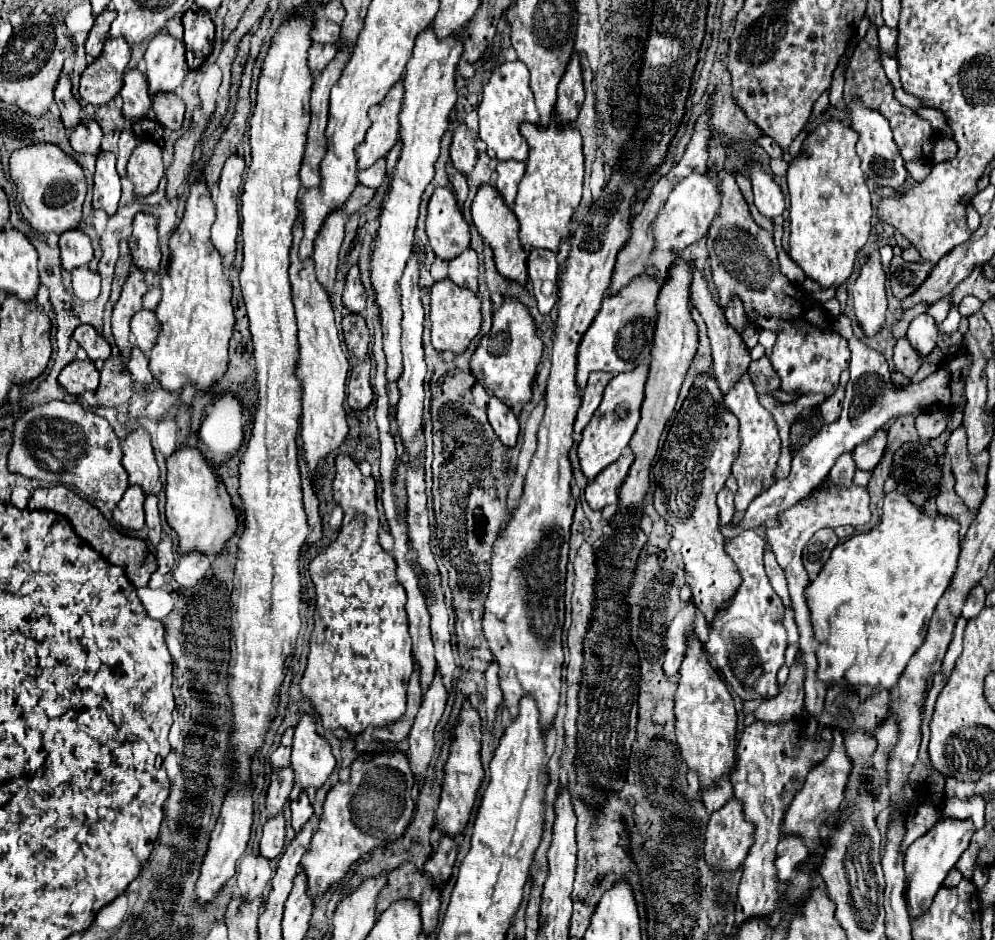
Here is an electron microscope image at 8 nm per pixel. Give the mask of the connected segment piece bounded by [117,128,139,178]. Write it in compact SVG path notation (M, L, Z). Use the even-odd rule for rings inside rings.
M125 128L121 132L121 138L119 138L119 150L117 150L117 172L119 176L123 178L125 176L125 166L127 166L127 160L131 156L131 152L137 148L137 138L135 134L131 132L131 128Z

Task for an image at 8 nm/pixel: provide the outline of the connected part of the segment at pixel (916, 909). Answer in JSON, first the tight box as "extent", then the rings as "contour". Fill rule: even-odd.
{"extent":[905,820,975,918],"contour":[[[939,820],[925,836],[917,838],[905,852],[905,874],[907,874],[907,908],[911,918],[923,916],[933,902],[933,896],[943,886],[945,876],[955,868],[957,860],[969,846],[971,834],[975,832],[971,820]]]}

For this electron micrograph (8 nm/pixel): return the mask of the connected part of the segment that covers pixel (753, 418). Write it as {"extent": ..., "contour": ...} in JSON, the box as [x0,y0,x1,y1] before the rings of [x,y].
{"extent":[723,374,781,512],"contour":[[[745,374],[735,384],[735,388],[725,394],[723,406],[729,408],[739,418],[739,426],[741,426],[741,440],[743,442],[741,442],[741,450],[739,450],[737,460],[733,462],[733,476],[737,478],[737,484],[739,484],[739,492],[735,494],[735,508],[739,512],[743,512],[755,496],[759,496],[761,492],[765,492],[765,488],[769,488],[777,482],[775,470],[777,470],[777,460],[781,454],[781,438],[779,438],[777,424],[775,424],[773,416],[761,406],[759,396],[749,380],[749,374]]]}

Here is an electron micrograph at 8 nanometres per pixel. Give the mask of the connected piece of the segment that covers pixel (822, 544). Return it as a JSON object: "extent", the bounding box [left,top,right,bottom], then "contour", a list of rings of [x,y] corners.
{"extent":[803,530,839,578],"contour":[[[827,530],[817,532],[817,534],[809,540],[809,544],[805,544],[803,566],[805,566],[805,570],[809,572],[811,578],[815,578],[815,576],[819,574],[819,570],[823,568],[823,564],[827,562],[831,550],[833,550],[837,544],[839,544],[839,538],[837,538],[835,530],[833,530],[833,536],[831,536]]]}

